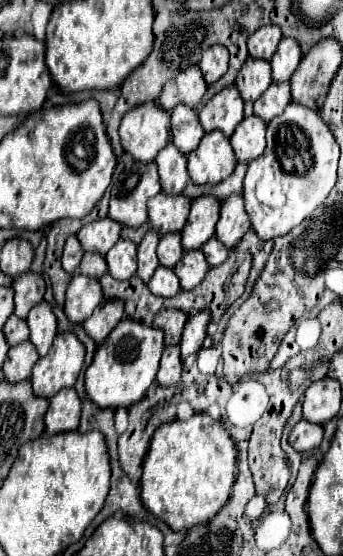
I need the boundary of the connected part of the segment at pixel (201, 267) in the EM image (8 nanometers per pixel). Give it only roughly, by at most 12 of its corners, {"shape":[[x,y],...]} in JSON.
{"shape":[[185,250],[175,274],[183,290],[205,278],[209,264],[201,250]]}

